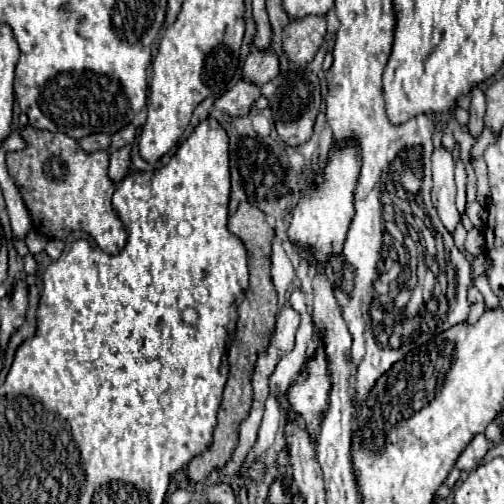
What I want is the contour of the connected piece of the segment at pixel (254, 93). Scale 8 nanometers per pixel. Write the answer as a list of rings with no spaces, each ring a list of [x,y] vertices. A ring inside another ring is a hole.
[[[241,79],[215,101],[215,107],[221,113],[227,113],[229,117],[245,117],[249,115],[257,97],[261,97],[259,87]]]

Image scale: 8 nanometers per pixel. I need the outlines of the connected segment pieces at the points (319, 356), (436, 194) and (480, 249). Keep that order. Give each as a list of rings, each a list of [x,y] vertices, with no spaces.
[[[323,347],[315,349],[315,359],[307,359],[305,367],[307,377],[303,381],[293,383],[289,387],[287,397],[291,399],[291,407],[295,407],[295,411],[299,411],[303,419],[307,419],[307,431],[317,437],[323,411],[327,409],[327,395],[331,389]]]
[[[441,145],[433,151],[433,205],[449,231],[455,231],[459,223],[459,211],[455,207],[455,161],[451,153]]]
[[[474,227],[467,233],[464,246],[466,251],[474,257],[484,253],[485,241],[483,232]]]

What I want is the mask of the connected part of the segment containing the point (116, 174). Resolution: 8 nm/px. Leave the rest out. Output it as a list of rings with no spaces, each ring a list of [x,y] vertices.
[[[125,145],[117,151],[111,153],[111,165],[109,165],[109,177],[113,183],[121,183],[123,177],[129,171],[129,163],[131,163],[131,147]]]

